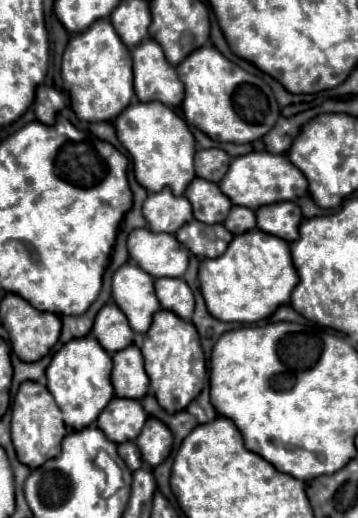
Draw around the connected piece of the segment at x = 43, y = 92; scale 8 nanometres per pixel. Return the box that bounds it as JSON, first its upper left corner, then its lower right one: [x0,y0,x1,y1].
[34,85,66,125]

